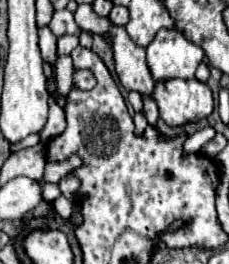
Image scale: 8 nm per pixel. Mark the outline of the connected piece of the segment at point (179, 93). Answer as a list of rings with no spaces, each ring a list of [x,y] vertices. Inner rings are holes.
[[[160,79],[154,85],[152,97],[160,117],[172,127],[204,119],[212,113],[212,91],[198,79]]]

